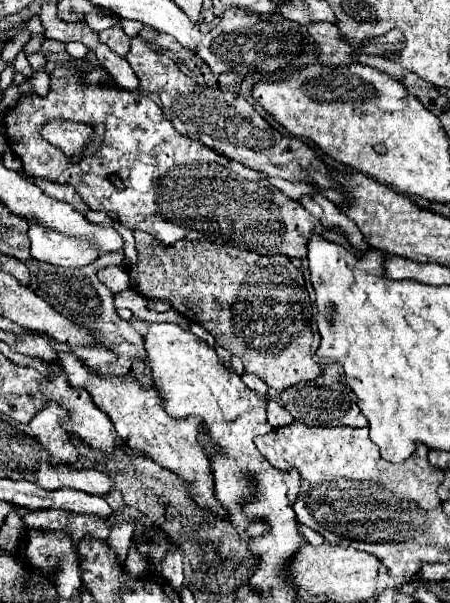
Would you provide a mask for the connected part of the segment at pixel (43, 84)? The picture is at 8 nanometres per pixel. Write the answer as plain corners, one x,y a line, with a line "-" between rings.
38,72
27,80
27,84
34,89
34,91
40,95
45,96
49,91
50,78
47,74

